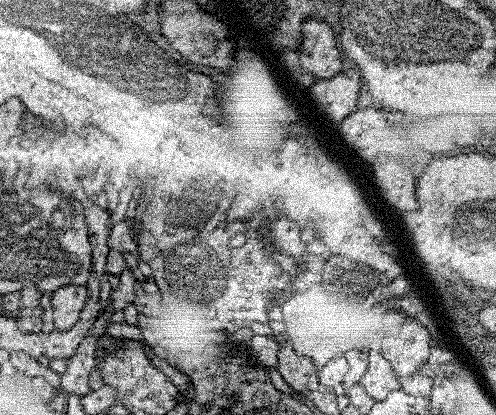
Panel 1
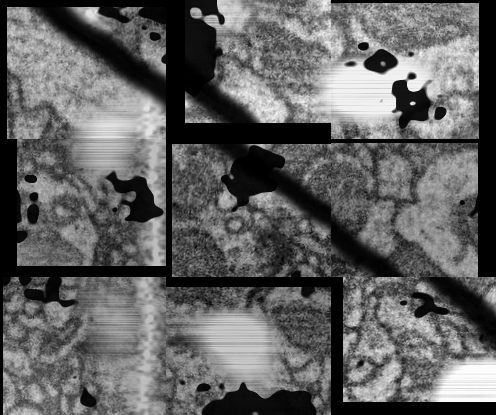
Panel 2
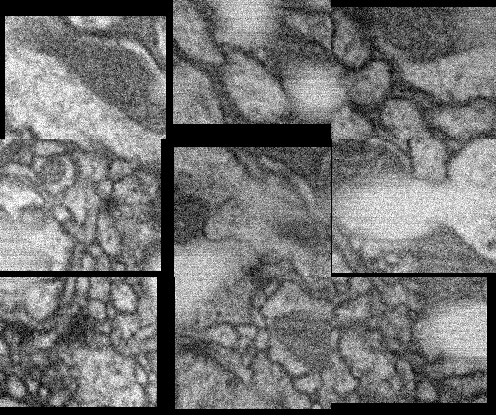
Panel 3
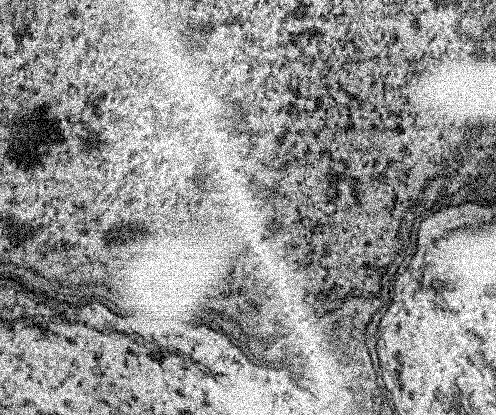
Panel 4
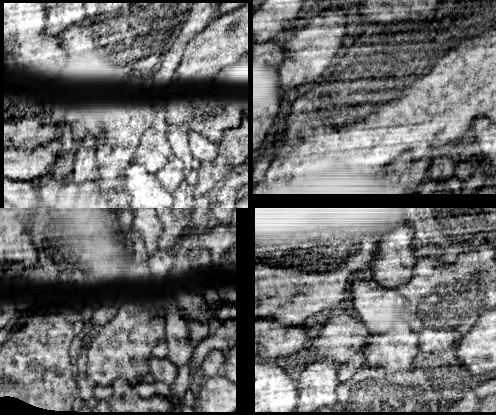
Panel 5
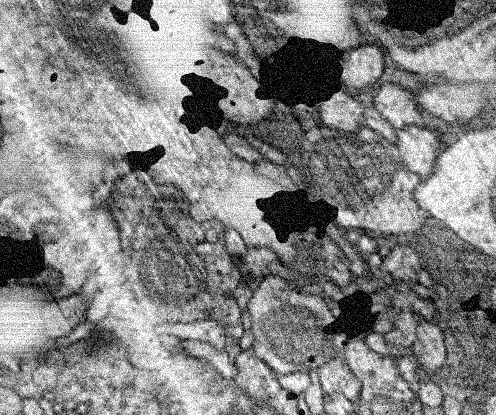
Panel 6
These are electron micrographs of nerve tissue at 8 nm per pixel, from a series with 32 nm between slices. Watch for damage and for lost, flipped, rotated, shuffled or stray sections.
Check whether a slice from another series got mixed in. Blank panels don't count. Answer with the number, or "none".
4

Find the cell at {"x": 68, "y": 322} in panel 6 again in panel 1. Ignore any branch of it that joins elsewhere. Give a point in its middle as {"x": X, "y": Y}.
{"x": 68, "y": 303}

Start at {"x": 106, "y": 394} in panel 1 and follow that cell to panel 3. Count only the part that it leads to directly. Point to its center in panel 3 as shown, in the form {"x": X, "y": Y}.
{"x": 60, "y": 398}

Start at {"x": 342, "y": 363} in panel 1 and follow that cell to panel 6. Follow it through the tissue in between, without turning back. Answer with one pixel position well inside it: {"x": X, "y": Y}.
{"x": 299, "y": 383}

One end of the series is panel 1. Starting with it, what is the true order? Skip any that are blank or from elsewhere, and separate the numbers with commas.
1, 5, 2, 3, 6

